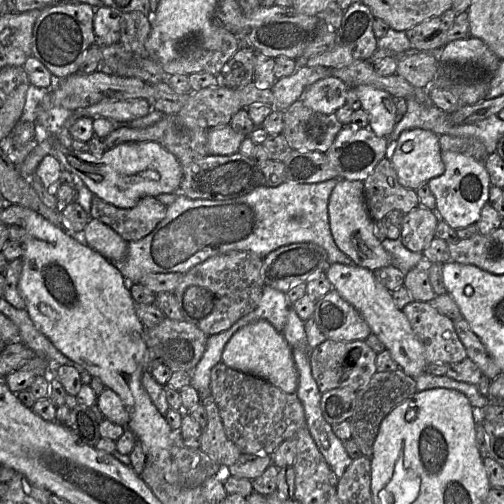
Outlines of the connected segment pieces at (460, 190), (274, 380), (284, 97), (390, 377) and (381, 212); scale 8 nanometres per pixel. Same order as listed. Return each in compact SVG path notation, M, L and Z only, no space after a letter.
M442 152L444 173L430 179L427 185L436 199L435 211L454 230L462 229L477 223L482 208L489 201L489 190L492 186L483 162L460 153Z
M266 320L252 322L238 330L226 344L221 360L232 369L265 379L283 392L295 394L297 391L298 372L293 349L283 334Z
M300 64L296 71L287 77L277 79L272 87L272 92L274 94L274 109L279 111L285 111L291 106L295 101L301 99L304 91L314 82L329 77L329 72L338 69L333 67L308 67Z
M401 369L395 371L377 371L369 382L355 392L356 407L349 418L352 439L358 445L362 456L371 457L373 444L383 419L404 400L417 392L416 380Z
M388 158L377 164L363 185L366 207L375 222L382 221L393 210L408 214L420 206L417 193L399 183Z

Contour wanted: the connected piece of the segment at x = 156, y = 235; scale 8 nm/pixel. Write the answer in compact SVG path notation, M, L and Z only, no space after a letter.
M339 178L320 183L286 180L276 187L259 185L251 192L229 200L190 199L176 192L156 198L165 206L165 218L146 237L128 242L126 256L112 262L130 284L139 284L150 273L184 274L210 257L232 251L247 251L264 258L285 245L312 242L327 253L329 264L352 265L336 245L329 225L328 201Z

